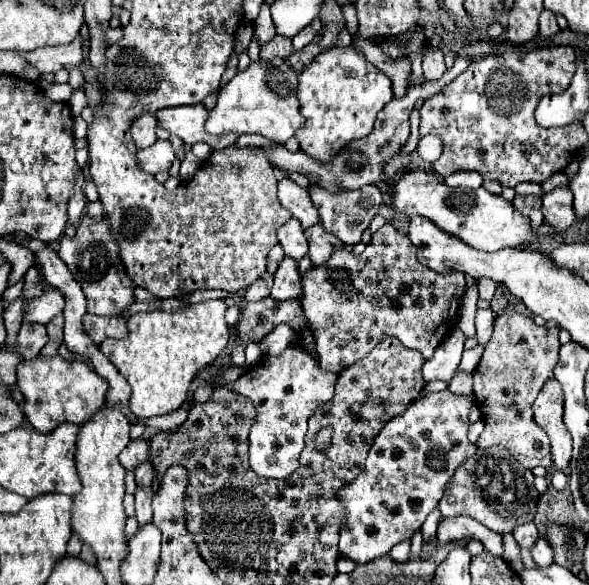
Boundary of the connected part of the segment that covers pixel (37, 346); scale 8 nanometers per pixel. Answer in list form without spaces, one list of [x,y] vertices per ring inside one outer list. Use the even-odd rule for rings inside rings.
[[[22,321],[22,327],[18,331],[18,351],[24,355],[24,359],[36,359],[46,343],[48,333],[44,325]]]

